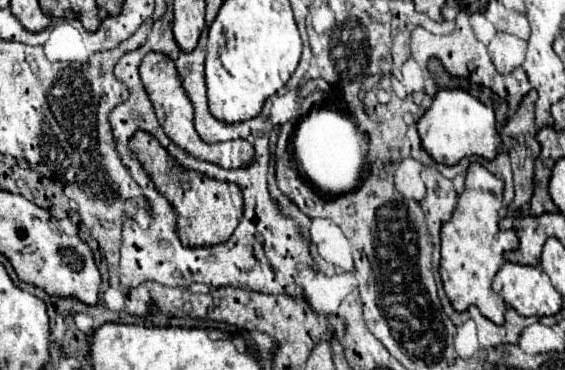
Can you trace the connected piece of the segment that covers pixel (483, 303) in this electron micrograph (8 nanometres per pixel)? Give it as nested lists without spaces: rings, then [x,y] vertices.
[[[473,162],[469,166],[469,170],[467,170],[467,176],[465,176],[465,190],[457,198],[457,208],[453,210],[453,216],[441,228],[441,270],[439,270],[439,274],[441,274],[441,280],[443,280],[445,294],[451,300],[451,306],[455,310],[463,312],[467,306],[473,304],[473,306],[477,306],[481,310],[483,316],[487,316],[495,324],[503,324],[505,302],[503,302],[503,298],[499,294],[493,292],[491,280],[495,278],[495,272],[505,262],[503,252],[505,250],[516,250],[517,246],[519,246],[519,238],[515,236],[513,230],[501,231],[497,226],[497,222],[499,222],[497,212],[501,208],[501,200],[503,200],[503,180],[493,176],[481,164]]]

